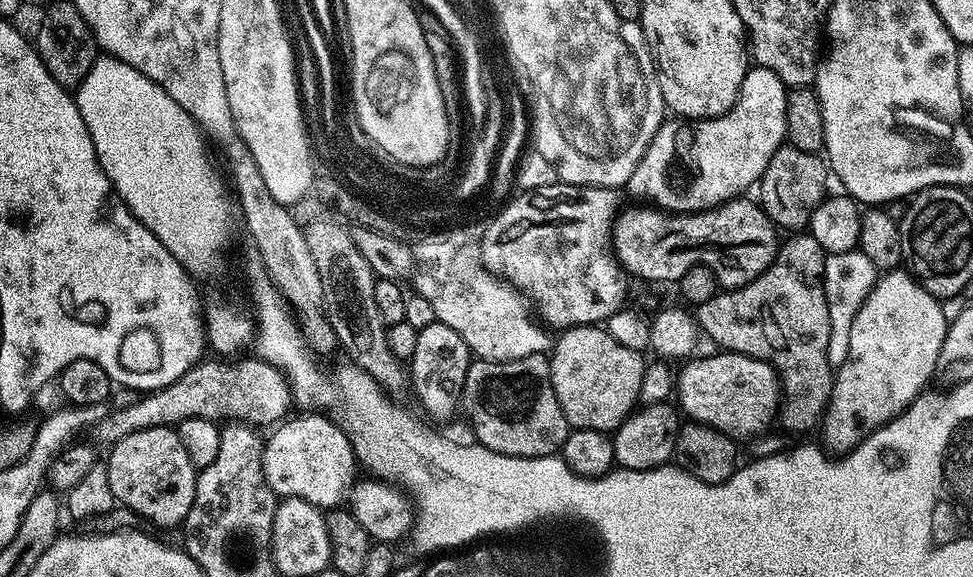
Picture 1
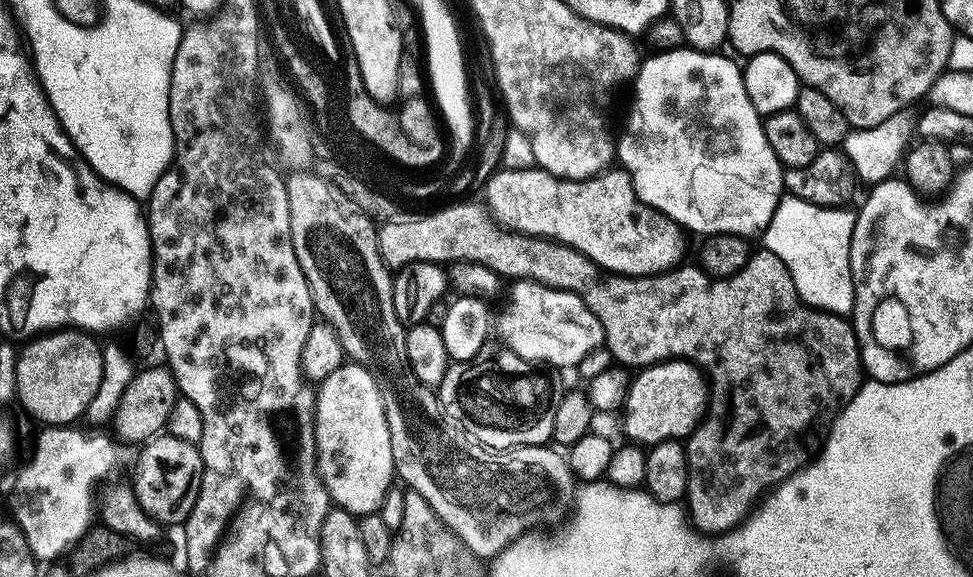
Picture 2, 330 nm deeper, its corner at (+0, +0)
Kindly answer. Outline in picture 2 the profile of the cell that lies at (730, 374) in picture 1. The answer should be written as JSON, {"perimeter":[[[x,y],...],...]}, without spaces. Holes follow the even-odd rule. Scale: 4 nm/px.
{"perimeter":[[[666,360],[647,365],[635,373],[628,387],[628,399],[624,401],[624,432],[629,441],[641,446],[651,446],[663,440],[680,440],[692,435],[708,410],[710,384],[705,373],[686,360]]]}

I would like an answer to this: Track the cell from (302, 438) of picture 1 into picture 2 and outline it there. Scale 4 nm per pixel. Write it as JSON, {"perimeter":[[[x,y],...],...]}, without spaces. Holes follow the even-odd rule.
{"perimeter":[[[345,362],[341,364],[338,370],[334,370],[334,374],[330,374],[330,378],[319,381],[318,387],[315,389],[316,394],[316,471],[320,474],[320,480],[324,483],[324,489],[328,491],[329,501],[335,507],[345,508],[351,512],[353,516],[359,518],[361,516],[369,516],[372,512],[379,512],[380,507],[384,505],[384,500],[387,498],[390,489],[393,487],[394,473],[394,454],[390,446],[390,430],[386,426],[386,414],[382,406],[382,398],[380,391],[376,385],[374,377],[361,366],[361,364],[353,364]]]}

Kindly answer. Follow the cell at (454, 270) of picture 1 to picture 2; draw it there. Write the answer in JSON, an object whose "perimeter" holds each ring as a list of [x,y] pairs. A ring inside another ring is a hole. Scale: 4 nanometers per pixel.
{"perimeter":[[[512,280],[512,289],[508,292],[508,301],[500,312],[500,317],[495,317],[494,332],[498,335],[499,343],[510,349],[522,358],[541,364],[547,364],[557,370],[564,368],[575,369],[590,354],[590,350],[604,344],[604,331],[598,318],[573,292],[563,292],[557,288],[547,288],[536,280]]]}

